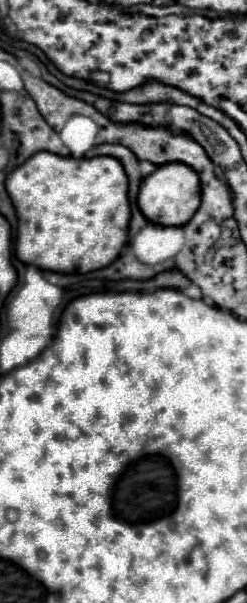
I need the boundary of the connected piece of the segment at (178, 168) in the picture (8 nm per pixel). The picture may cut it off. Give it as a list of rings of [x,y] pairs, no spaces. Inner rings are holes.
[[[167,162],[159,164],[153,174],[149,174],[137,196],[139,210],[149,222],[157,222],[163,226],[183,226],[185,222],[191,220],[191,216],[197,212],[201,204],[201,186],[199,186],[199,176],[197,172],[183,164],[183,162]]]

